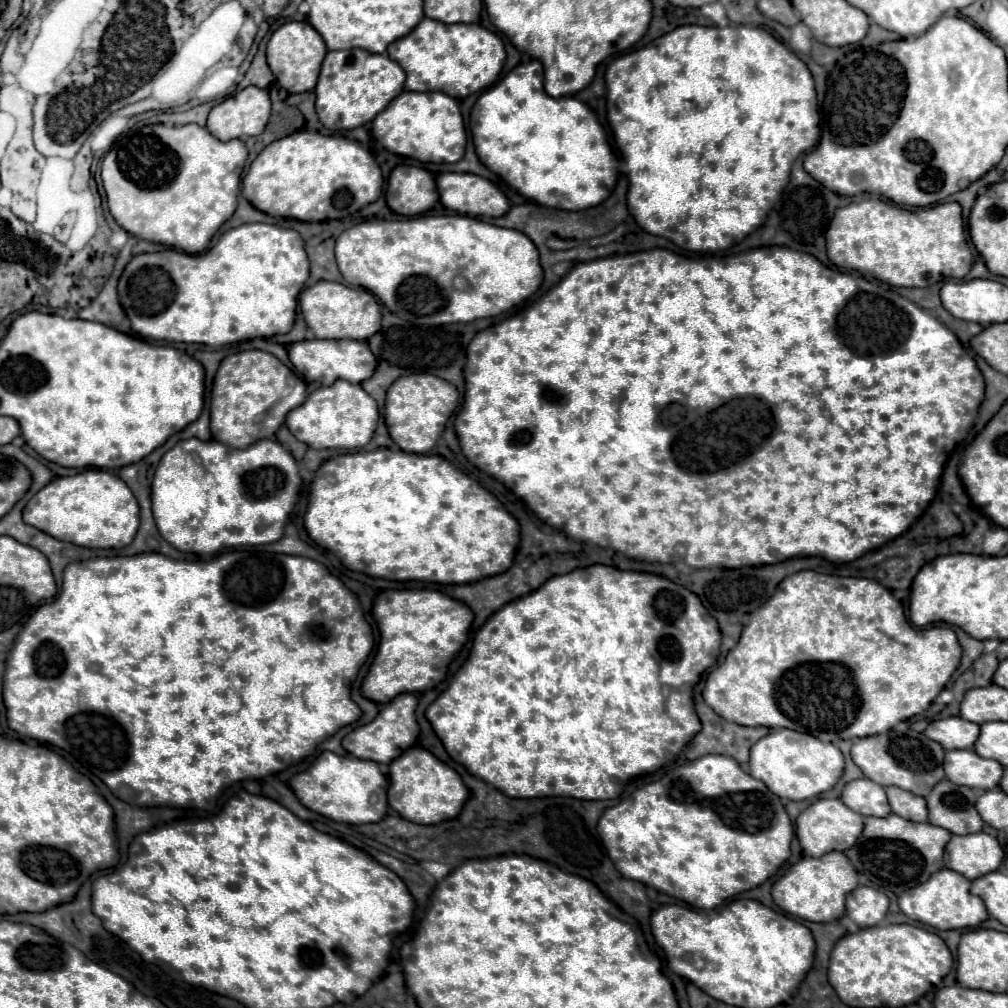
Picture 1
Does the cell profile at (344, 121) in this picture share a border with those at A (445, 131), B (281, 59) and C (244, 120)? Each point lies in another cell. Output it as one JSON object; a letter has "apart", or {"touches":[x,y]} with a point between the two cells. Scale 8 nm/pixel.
{"A":{"touches":[385,107]},"B":{"touches":[320,70]},"C":"apart"}

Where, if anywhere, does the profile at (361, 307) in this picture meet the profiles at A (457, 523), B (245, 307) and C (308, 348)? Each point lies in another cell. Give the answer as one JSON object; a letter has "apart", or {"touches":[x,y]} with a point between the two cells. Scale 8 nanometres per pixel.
{"A":"apart","B":{"touches":[298,299]},"C":{"touches":[339,339]}}

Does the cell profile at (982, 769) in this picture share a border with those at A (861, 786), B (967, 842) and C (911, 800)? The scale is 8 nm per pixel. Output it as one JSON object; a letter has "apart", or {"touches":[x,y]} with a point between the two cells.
{"A":"apart","B":"apart","C":"apart"}

